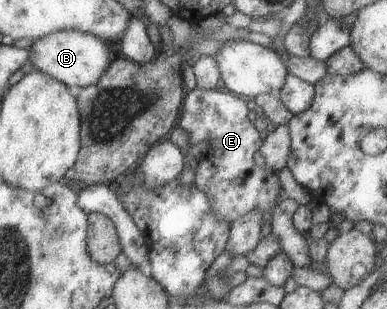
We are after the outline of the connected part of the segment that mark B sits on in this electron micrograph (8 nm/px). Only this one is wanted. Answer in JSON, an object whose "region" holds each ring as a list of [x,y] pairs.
{"region":[[[70,29],[39,38],[33,42],[29,50],[28,60],[31,61],[32,69],[55,78],[73,91],[97,83],[112,60],[110,46],[107,42],[90,33]]]}

